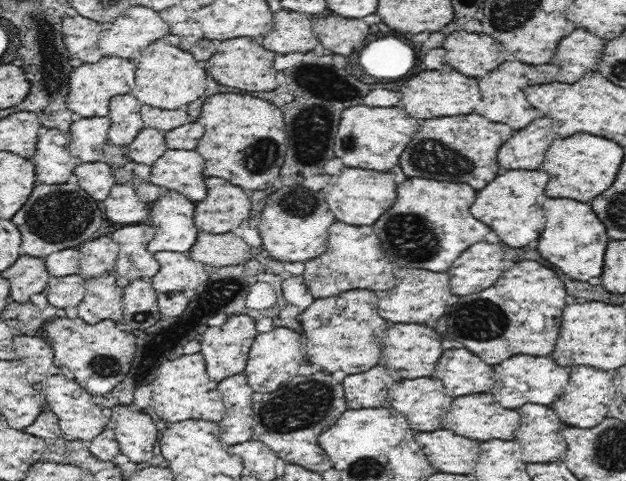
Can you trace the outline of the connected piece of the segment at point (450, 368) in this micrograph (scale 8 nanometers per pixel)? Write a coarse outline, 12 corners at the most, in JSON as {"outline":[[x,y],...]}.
{"outline":[[448,349],[434,377],[452,397],[484,393],[494,368],[468,349]]}

